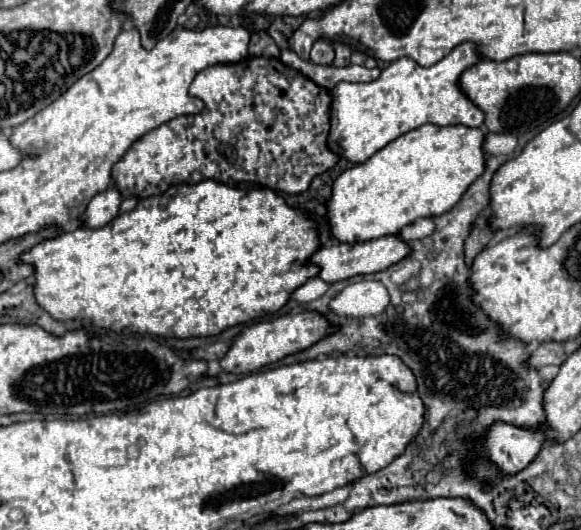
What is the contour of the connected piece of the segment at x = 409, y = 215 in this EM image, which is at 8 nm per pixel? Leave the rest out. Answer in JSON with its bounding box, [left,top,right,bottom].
[328,123,486,243]

